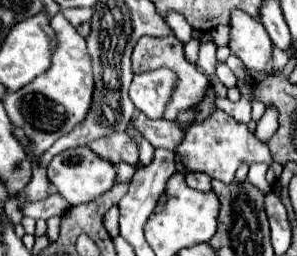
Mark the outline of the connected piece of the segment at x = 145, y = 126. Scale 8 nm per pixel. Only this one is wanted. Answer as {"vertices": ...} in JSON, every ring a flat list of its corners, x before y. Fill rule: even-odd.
{"vertices":[[137,115,131,125,153,145,153,147,167,147,167,149,175,149,179,147,181,143,181,137,185,137,183,129,177,127,175,123,171,121,165,121,165,119,157,119,157,121,151,121,149,117,145,115]]}

